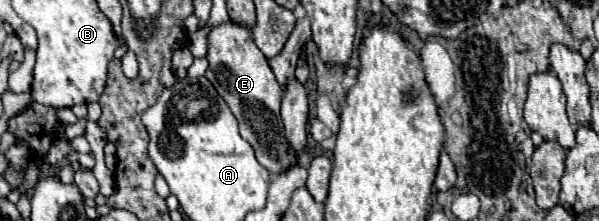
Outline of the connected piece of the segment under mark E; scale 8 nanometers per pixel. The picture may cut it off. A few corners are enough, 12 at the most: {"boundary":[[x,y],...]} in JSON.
{"boundary":[[250,29],[208,33],[208,81],[260,165],[296,163],[280,119],[282,87]]}

